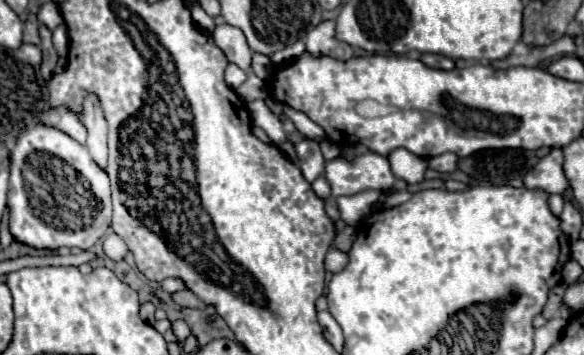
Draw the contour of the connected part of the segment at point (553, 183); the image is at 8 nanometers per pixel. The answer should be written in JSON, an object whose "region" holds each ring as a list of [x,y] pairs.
{"region":[[[541,158],[539,164],[527,172],[525,186],[541,188],[549,194],[563,194],[567,190],[567,178],[561,166],[553,166],[553,162],[545,162],[545,158]]]}

